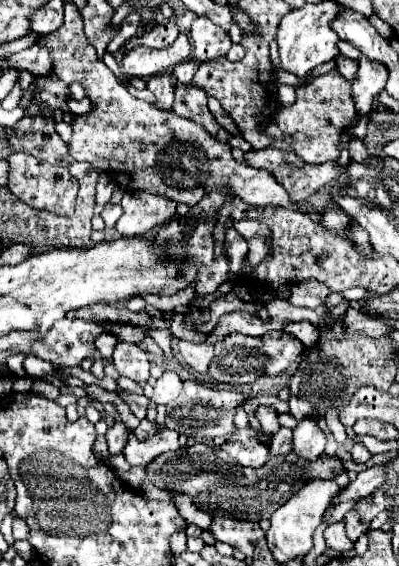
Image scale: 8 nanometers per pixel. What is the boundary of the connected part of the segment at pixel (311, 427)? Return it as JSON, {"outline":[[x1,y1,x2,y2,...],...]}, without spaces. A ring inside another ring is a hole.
{"outline":[[300,421,292,435,292,453,306,461,314,461,324,453,326,437,314,421]]}

